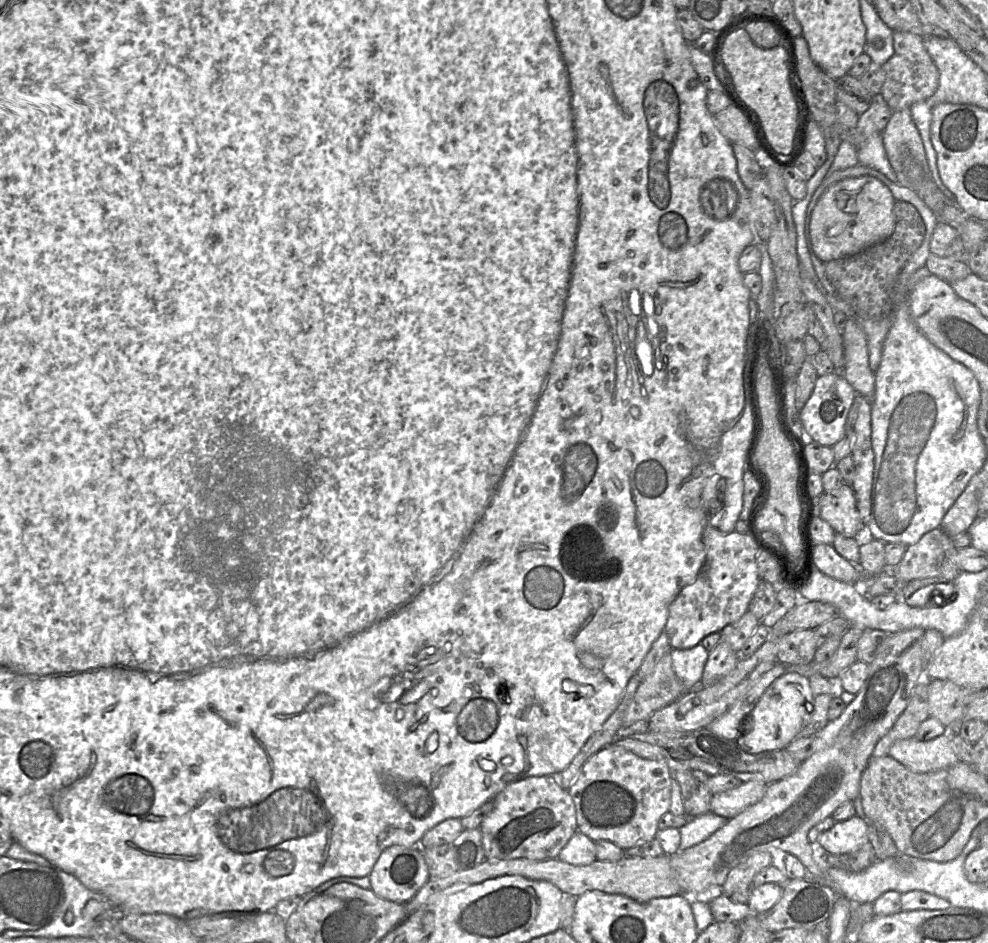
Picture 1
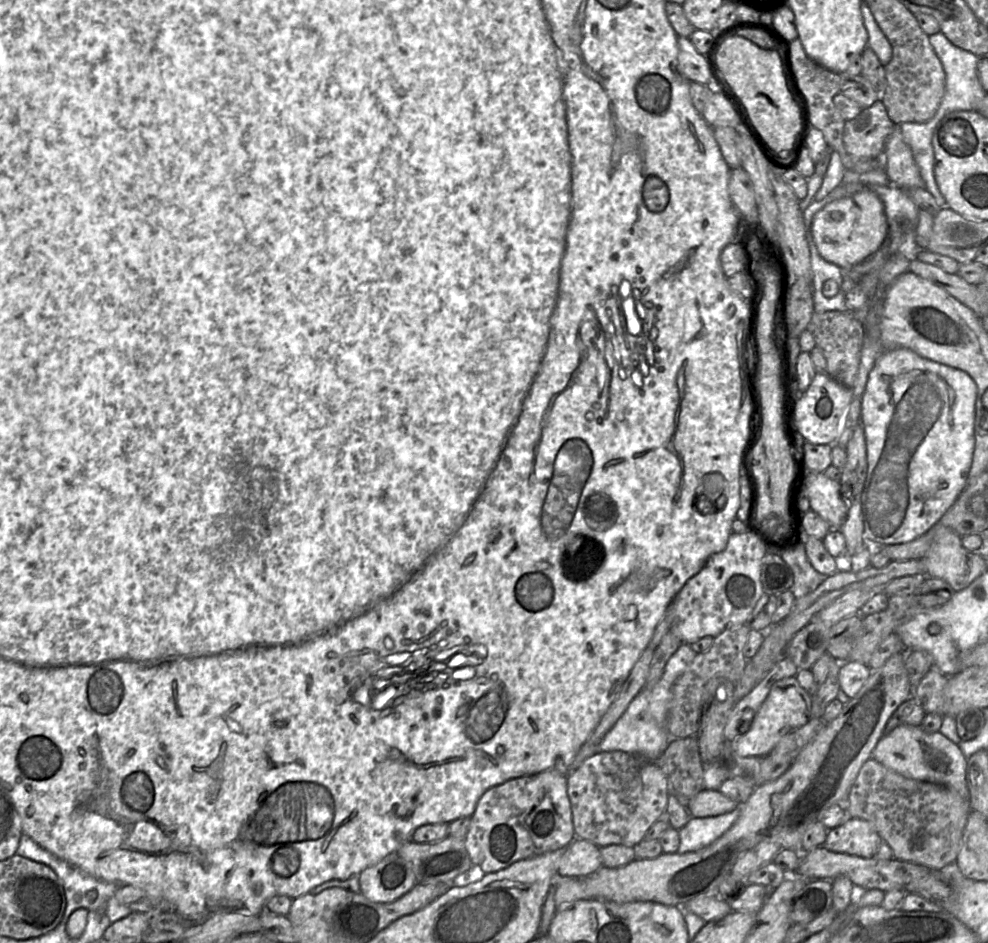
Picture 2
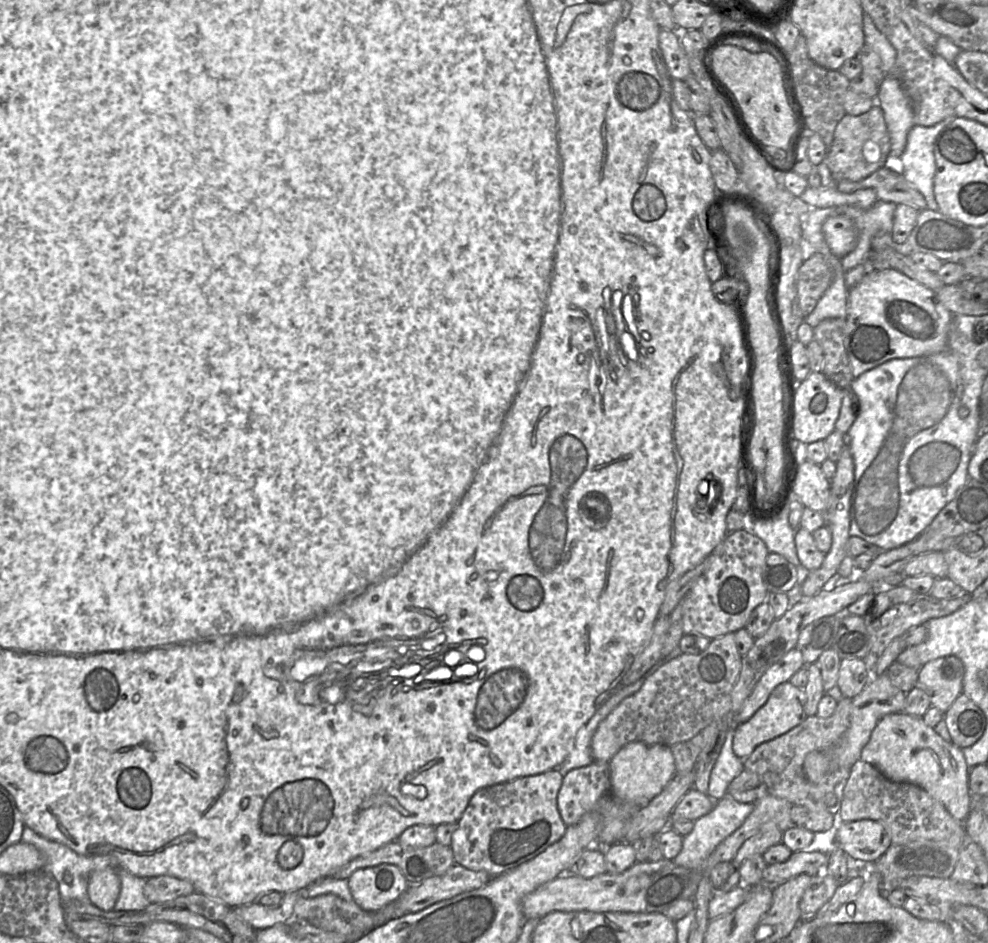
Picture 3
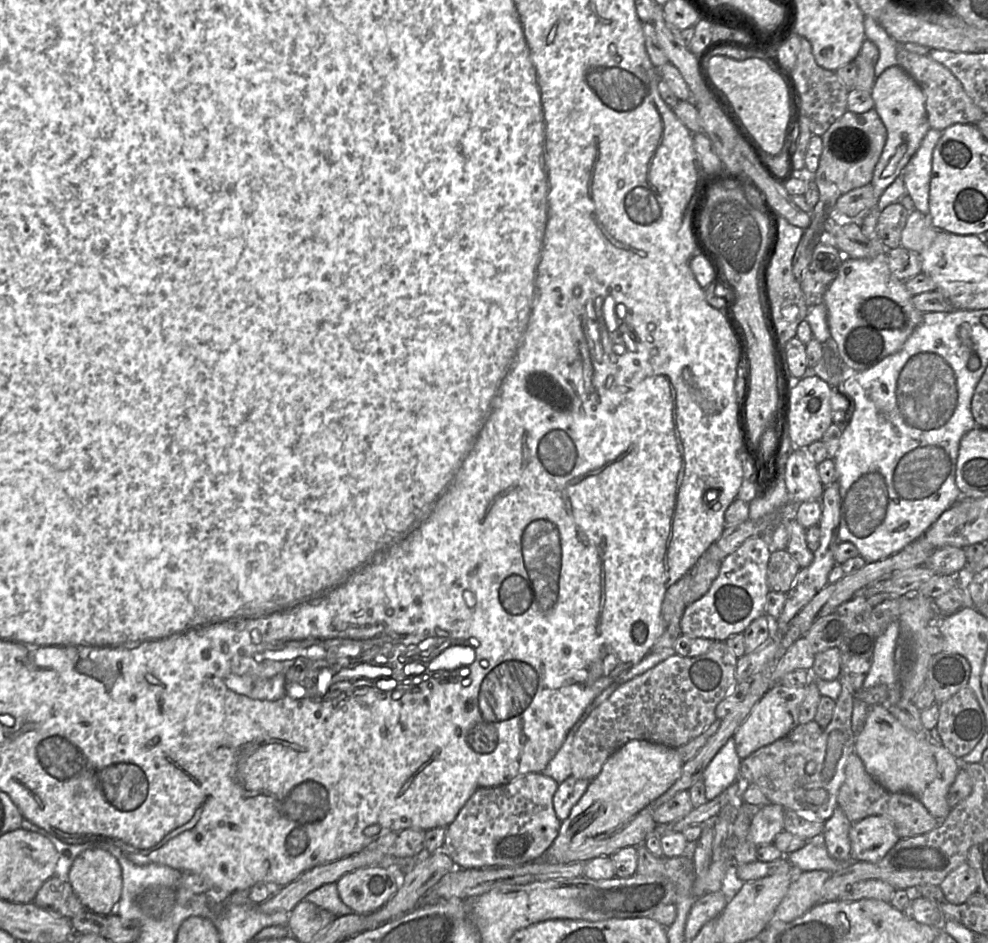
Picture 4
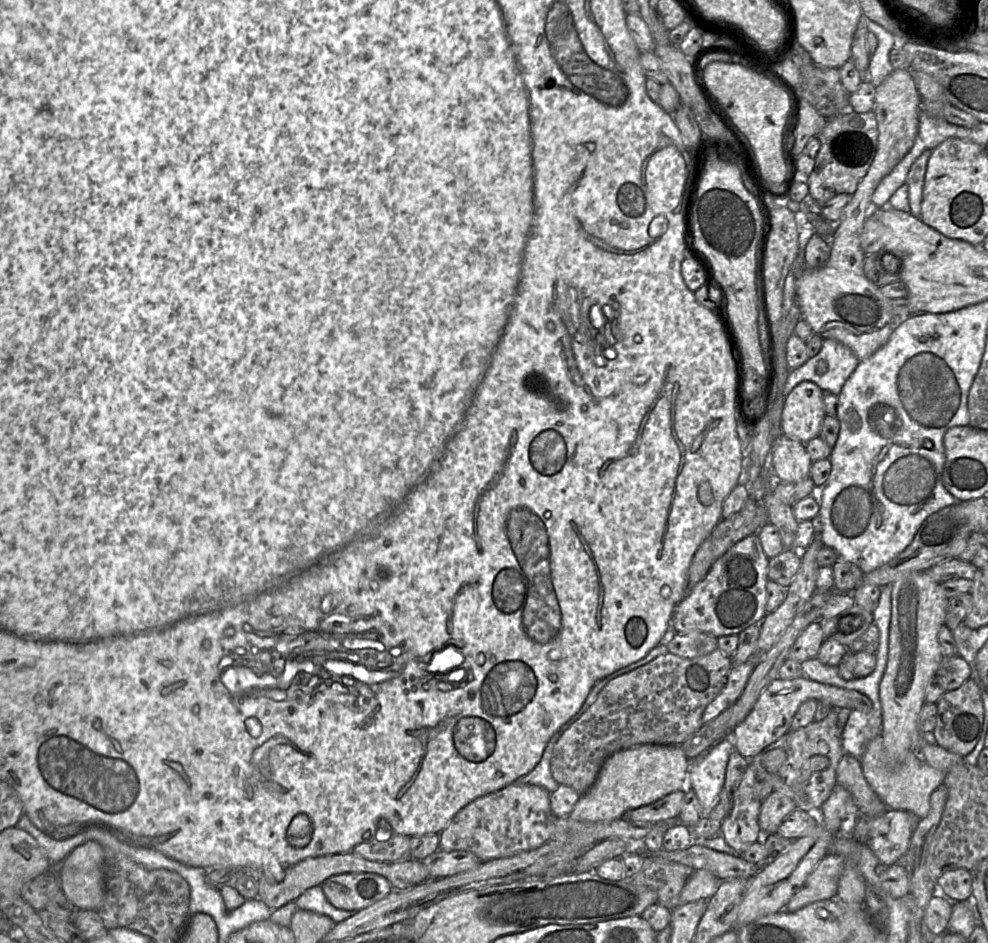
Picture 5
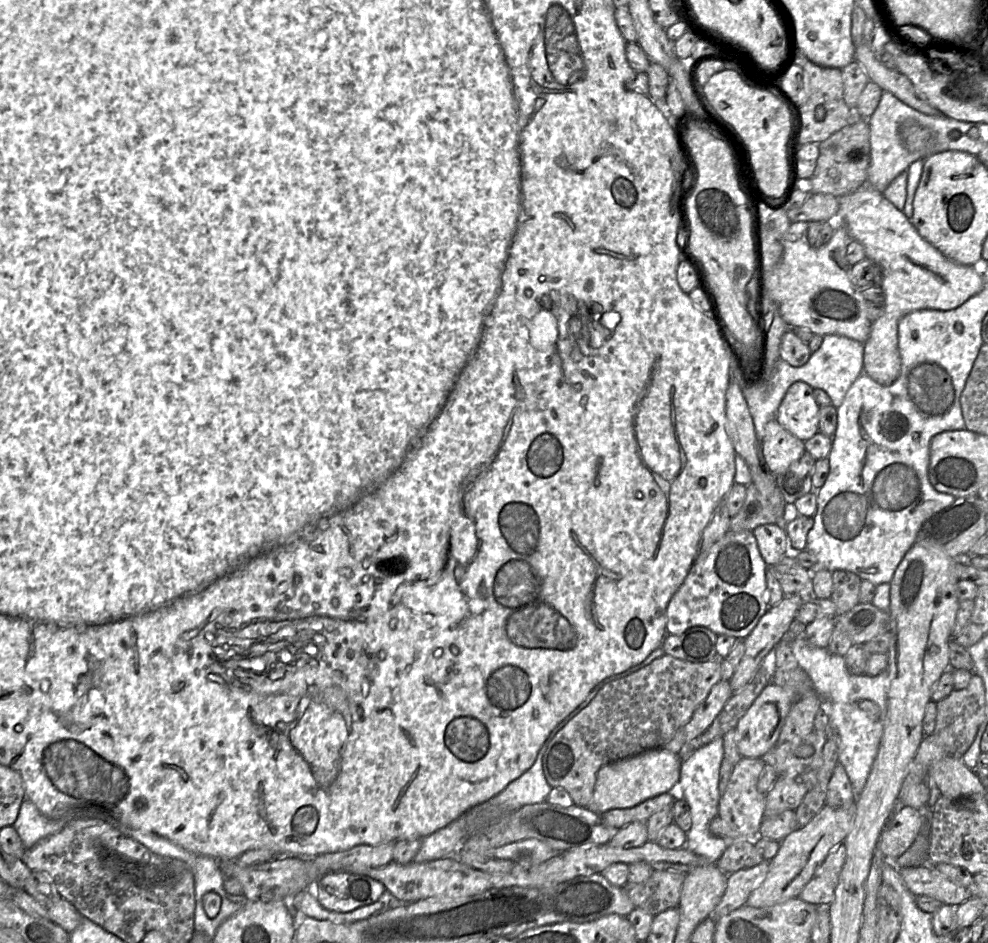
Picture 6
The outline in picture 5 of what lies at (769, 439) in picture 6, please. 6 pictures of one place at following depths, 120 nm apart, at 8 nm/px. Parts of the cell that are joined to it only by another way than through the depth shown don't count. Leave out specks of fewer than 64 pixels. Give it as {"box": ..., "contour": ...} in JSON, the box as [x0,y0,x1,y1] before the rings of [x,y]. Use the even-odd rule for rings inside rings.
{"box":[770,434,812,482],"contour":[[[781,434],[773,441],[770,460],[778,481],[798,482],[810,476],[812,461],[805,444],[792,437]]]}

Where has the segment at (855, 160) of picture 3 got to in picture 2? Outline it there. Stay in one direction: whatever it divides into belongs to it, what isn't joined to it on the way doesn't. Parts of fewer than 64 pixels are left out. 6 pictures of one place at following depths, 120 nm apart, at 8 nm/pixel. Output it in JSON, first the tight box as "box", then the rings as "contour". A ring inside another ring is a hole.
{"box":[844,99,896,159],"contour":[[[878,99],[871,106],[864,108],[855,118],[845,122],[844,147],[849,154],[856,157],[881,159],[886,141],[895,127],[896,125],[890,119],[882,100]]]}

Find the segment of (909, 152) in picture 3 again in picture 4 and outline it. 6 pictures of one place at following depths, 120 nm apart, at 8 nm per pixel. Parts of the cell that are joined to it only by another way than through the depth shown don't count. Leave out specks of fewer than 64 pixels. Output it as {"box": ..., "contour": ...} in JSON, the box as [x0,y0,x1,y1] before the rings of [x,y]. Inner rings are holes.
{"box":[903,128,941,215],"contour":[[[930,128],[903,169],[906,194],[912,199],[915,209],[924,215],[929,214],[932,154],[941,134],[941,131]]]}

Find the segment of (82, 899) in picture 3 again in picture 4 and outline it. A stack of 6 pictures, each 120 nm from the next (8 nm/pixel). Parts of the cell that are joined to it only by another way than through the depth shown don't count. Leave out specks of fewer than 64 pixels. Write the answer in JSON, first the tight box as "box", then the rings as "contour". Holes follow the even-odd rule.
{"box":[21,818,98,881],"contour":[[[23,818],[21,827],[41,834],[46,837],[55,847],[58,853],[58,861],[55,867],[55,875],[62,881],[68,881],[68,873],[73,864],[73,861],[86,849],[98,846],[97,842],[85,843],[66,843],[58,838],[56,835],[44,830],[43,828],[33,824],[27,819]]]}

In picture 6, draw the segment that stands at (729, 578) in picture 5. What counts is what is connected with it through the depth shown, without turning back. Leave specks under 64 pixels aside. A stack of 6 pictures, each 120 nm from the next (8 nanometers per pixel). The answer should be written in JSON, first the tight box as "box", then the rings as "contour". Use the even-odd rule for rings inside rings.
{"box":[666,531,770,639],"contour":[[[728,531],[706,552],[699,552],[683,583],[666,608],[666,631],[681,634],[693,626],[704,626],[716,635],[744,639],[768,610],[765,573],[770,567],[762,558],[752,531]]]}

